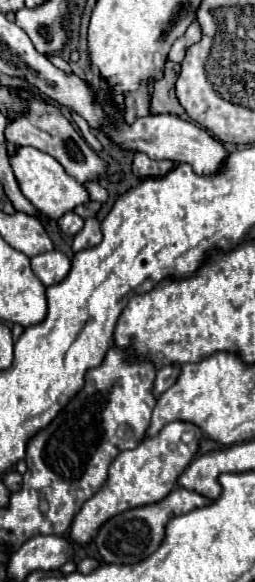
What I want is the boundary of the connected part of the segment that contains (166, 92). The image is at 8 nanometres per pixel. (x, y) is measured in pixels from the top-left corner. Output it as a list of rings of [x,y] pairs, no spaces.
[[[167,61],[163,77],[157,79],[153,85],[153,97],[151,97],[151,113],[153,115],[159,115],[159,113],[183,115],[183,107],[175,95],[177,75],[179,75],[179,63]]]

